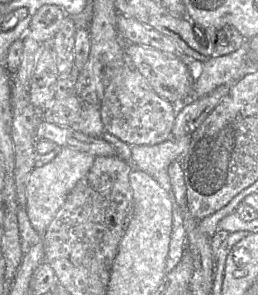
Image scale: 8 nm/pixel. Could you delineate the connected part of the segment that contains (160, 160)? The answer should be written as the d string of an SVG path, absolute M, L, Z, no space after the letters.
M104 132L100 138L114 146L118 158L132 162L137 169L154 178L168 193L173 193L168 167L174 161L181 162L192 140L192 136L170 137L157 145L129 146L109 132Z

